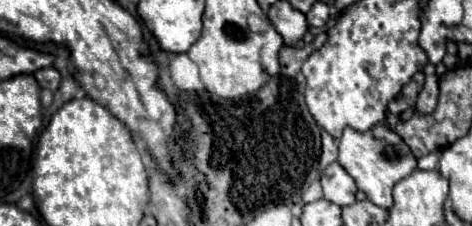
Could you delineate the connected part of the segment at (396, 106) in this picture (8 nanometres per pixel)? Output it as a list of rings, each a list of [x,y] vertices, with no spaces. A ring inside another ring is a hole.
[[[415,73],[413,79],[401,89],[401,93],[389,103],[389,113],[393,113],[393,115],[401,115],[405,109],[413,107],[415,101],[417,101],[419,89],[423,87],[423,79],[425,79],[423,73]]]

